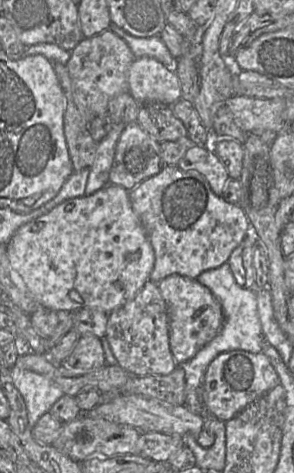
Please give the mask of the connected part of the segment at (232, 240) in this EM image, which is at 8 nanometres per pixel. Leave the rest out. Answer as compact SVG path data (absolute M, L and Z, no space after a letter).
M164 165L159 173L129 190L129 197L154 250L155 262L149 277L152 282L158 283L172 274L196 279L204 271L226 263L232 251L252 234L244 209L216 195L205 176L195 170L184 171L177 166Z

